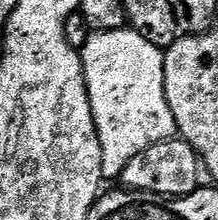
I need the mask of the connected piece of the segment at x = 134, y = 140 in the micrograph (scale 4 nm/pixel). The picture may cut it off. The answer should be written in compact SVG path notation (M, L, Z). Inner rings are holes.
M134 28L91 32L87 43L80 50L82 54L82 70L86 76L88 99L92 103L92 119L96 123L96 131L100 135L100 151L102 152L103 178L121 178L124 167L140 155L148 147L161 141L171 140L177 134L176 119L172 115L172 107L168 107L168 99L164 91L164 59L165 52L148 43L143 35Z

